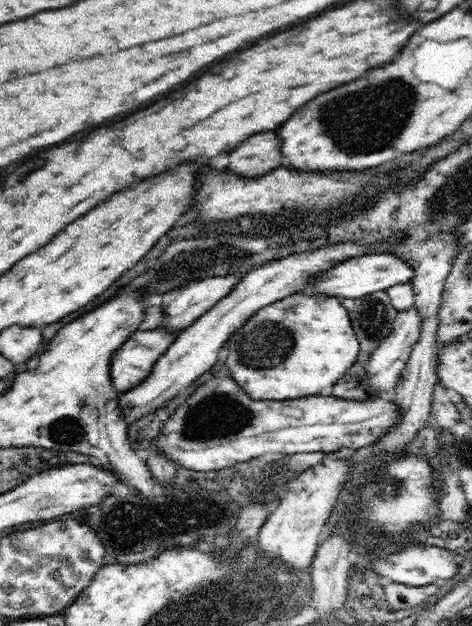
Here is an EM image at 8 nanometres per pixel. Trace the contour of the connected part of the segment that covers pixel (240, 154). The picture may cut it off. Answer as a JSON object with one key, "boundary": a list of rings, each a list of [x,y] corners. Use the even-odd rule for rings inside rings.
{"boundary":[[[274,130],[250,136],[228,158],[230,158],[228,168],[240,176],[256,178],[256,176],[268,174],[272,168],[282,164],[280,138]]]}

